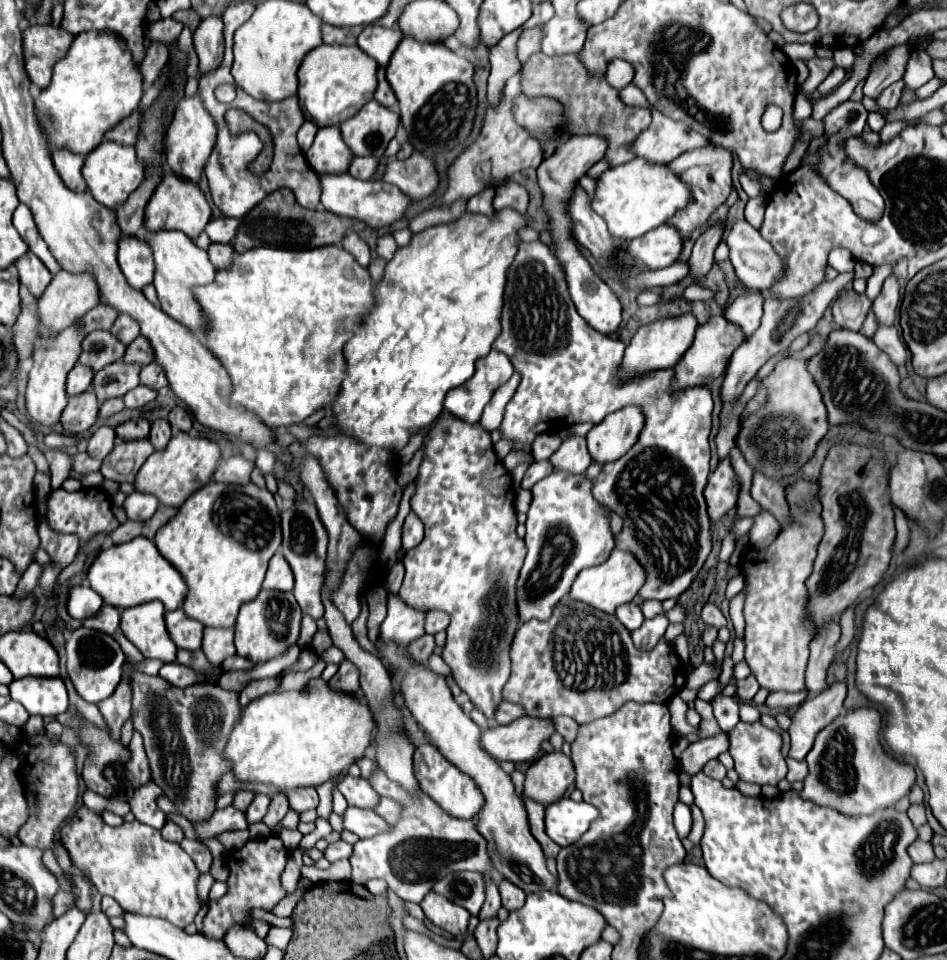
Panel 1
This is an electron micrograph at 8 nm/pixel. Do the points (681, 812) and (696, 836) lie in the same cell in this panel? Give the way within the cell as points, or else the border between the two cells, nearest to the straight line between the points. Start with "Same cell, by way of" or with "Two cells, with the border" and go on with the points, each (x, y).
Two cells, with the border (688, 839), (688, 834), (690, 834), (693, 824), (693, 816), (690, 807)

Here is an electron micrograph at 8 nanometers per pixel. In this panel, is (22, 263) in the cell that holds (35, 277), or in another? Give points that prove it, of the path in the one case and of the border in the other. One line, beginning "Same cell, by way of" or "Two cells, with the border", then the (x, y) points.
Same cell, by way of (33, 276)

